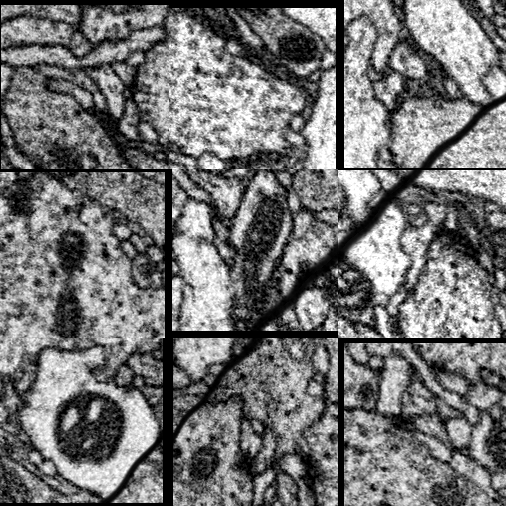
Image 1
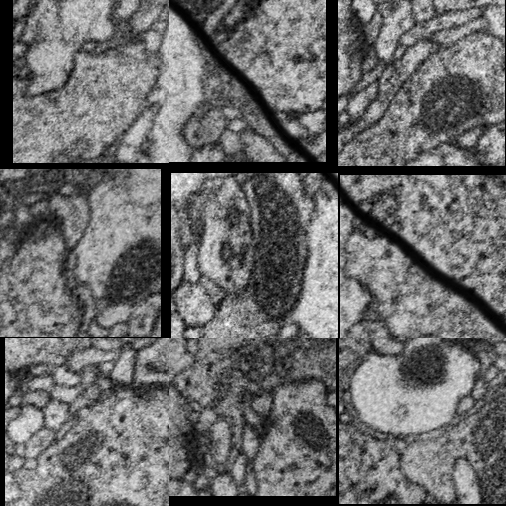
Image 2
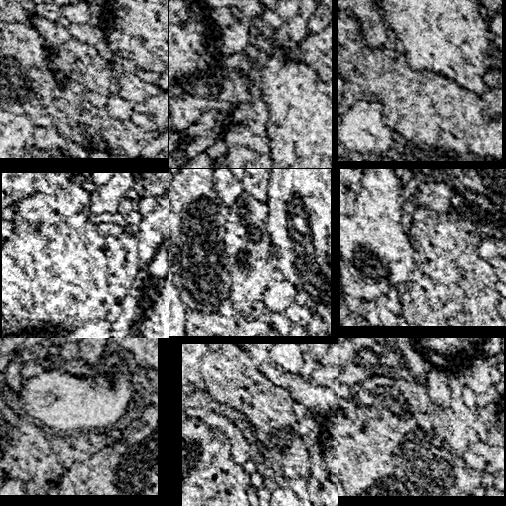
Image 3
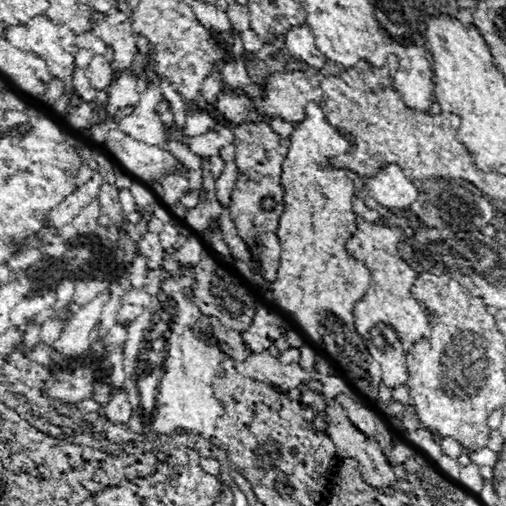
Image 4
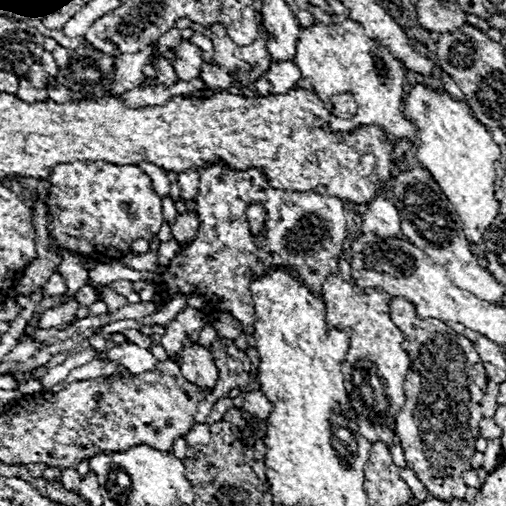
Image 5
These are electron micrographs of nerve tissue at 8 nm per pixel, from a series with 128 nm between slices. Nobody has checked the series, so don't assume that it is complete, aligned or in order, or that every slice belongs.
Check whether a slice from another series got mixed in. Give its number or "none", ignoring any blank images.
none

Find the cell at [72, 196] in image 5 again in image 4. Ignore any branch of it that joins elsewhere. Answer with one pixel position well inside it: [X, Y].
[133, 159]

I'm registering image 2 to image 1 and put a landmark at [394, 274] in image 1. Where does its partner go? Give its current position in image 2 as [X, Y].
[94, 255]

